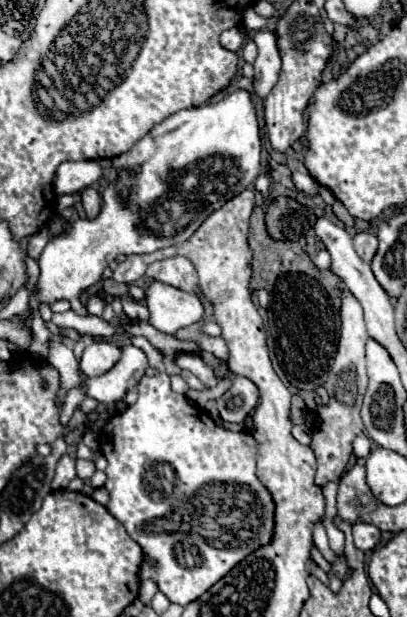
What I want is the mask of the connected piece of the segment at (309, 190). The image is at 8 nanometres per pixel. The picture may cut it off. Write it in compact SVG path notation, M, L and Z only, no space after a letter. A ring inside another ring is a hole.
M293 172L293 182L297 186L297 190L309 194L309 196L315 196L319 194L319 184L315 182L315 178L311 178L309 174L301 174L301 172Z

